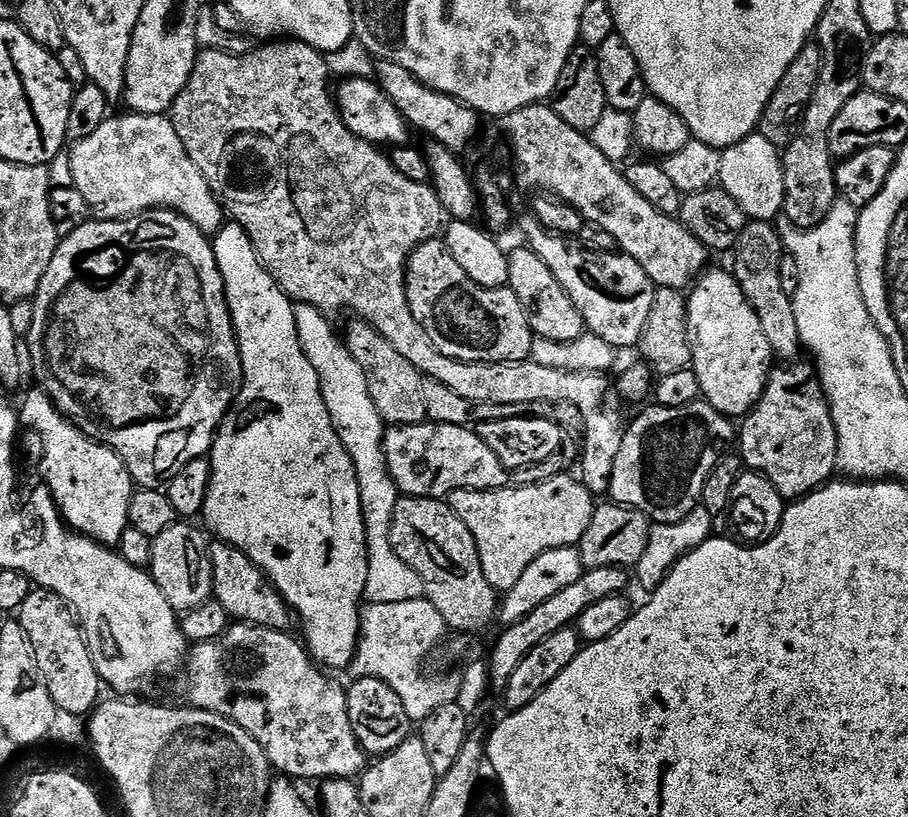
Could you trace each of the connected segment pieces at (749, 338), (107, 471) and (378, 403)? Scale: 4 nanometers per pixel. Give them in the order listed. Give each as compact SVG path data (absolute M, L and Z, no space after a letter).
M728 270L712 271L705 271L686 296L688 341L692 347L690 367L698 378L701 397L714 406L714 410L729 418L743 418L762 398L774 357L758 323L758 314L754 314L750 302L746 302L746 294L742 294L735 276Z
M43 390L35 391L26 393L24 401L18 404L18 420L23 427L25 424L40 435L40 444L44 447L43 483L52 491L60 515L73 532L89 536L105 546L119 545L122 534L130 527L128 511L134 491L132 475L113 448L90 439L56 411L52 399Z
M359 318L349 321L348 333L343 333L342 340L355 362L362 366L370 398L385 425L414 426L425 423L428 420L423 394L426 377L417 368L410 366L410 362L406 362L406 358L402 358L402 354L398 354L398 350L394 350L394 346L390 346L390 342L386 342L386 338L382 338L382 334L374 326Z

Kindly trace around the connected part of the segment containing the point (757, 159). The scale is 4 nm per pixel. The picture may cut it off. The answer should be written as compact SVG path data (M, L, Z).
M753 134L747 136L742 142L723 149L720 152L720 158L721 172L718 181L719 187L724 188L726 194L730 194L730 198L734 198L734 202L738 202L738 206L742 206L742 210L749 221L775 221L784 210L784 161L781 149L776 148L770 142L766 142L764 136Z

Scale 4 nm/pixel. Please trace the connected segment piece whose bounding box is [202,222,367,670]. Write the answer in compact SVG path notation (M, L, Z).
M225 223L212 240L212 249L218 262L218 270L224 279L224 295L228 298L228 309L232 315L232 327L236 330L236 342L240 346L240 357L244 367L244 380L240 383L240 393L231 401L227 412L223 413L220 427L215 429L210 453L212 473L210 486L206 494L202 520L208 523L207 531L216 532L215 539L225 544L233 544L250 562L254 562L264 571L268 581L275 586L276 591L288 603L293 613L300 615L304 623L303 643L306 645L309 657L328 668L347 669L356 652L357 637L360 635L360 612L362 597L365 595L367 584L367 538L363 524L362 502L359 500L358 478L355 476L354 464L345 446L335 432L330 413L323 401L322 386L319 384L318 373L303 353L299 345L298 328L295 325L293 301L288 299L284 291L274 282L274 278L260 265L258 254L241 224Z

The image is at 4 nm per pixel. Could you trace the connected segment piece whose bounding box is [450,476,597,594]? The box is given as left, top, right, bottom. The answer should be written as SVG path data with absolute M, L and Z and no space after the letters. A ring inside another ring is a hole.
M556 476L541 484L524 484L521 488L505 486L489 492L458 490L453 492L450 503L458 518L466 522L468 533L478 546L482 574L497 593L509 592L522 578L522 573L538 554L579 545L597 505L592 504L593 493L579 479Z

